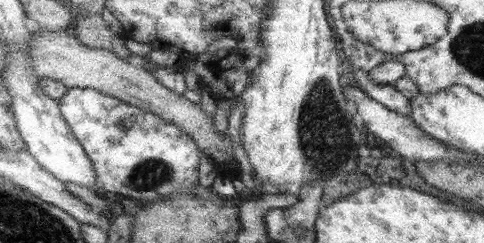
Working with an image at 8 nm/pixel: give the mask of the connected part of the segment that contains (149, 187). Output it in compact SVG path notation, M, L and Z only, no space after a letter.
M69 88L59 102L65 121L86 147L104 191L153 203L174 192L193 192L198 185L200 146L180 127L97 89Z

